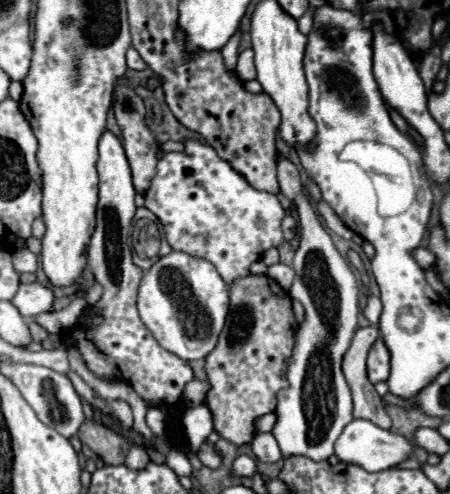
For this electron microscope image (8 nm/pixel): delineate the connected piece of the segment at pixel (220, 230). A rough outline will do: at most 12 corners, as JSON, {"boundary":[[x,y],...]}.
{"boundary":[[212,146],[160,158],[144,206],[222,280],[284,240],[286,212]]}

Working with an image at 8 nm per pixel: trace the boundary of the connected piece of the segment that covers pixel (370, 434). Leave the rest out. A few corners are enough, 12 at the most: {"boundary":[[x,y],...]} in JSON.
{"boundary":[[370,420],[338,436],[340,462],[382,472],[412,456],[404,436]]}

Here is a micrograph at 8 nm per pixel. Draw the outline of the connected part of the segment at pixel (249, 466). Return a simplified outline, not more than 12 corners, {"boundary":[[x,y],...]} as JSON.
{"boundary":[[238,456],[230,466],[234,478],[252,478],[258,472],[250,456]]}

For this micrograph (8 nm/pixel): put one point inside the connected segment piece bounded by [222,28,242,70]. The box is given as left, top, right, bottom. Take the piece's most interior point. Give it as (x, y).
(230, 52)

